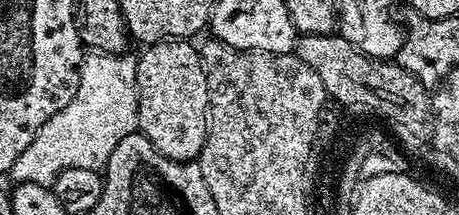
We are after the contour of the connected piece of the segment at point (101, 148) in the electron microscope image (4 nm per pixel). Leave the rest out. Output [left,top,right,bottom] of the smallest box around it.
[23,53,140,180]

